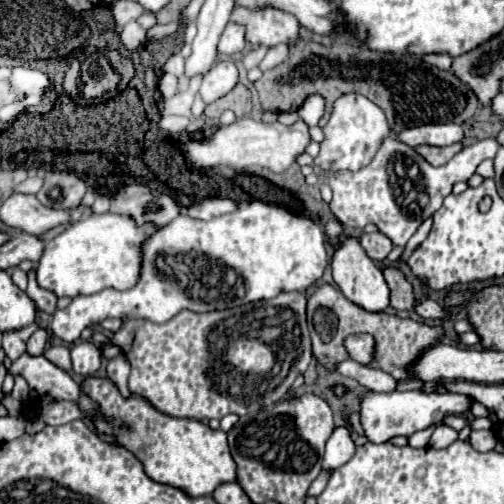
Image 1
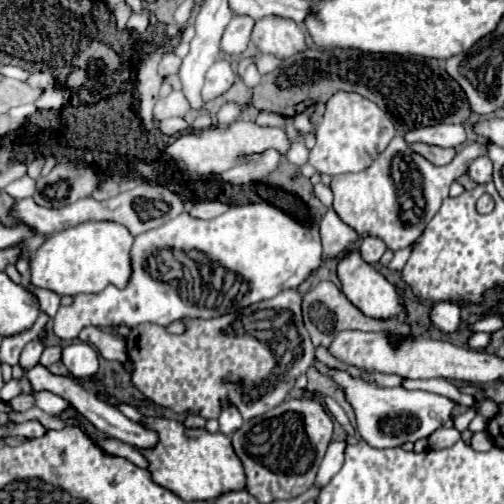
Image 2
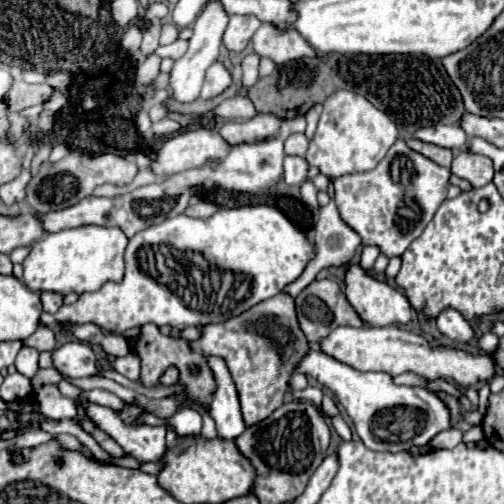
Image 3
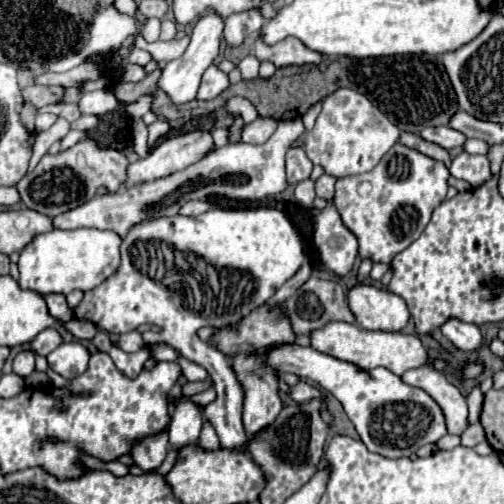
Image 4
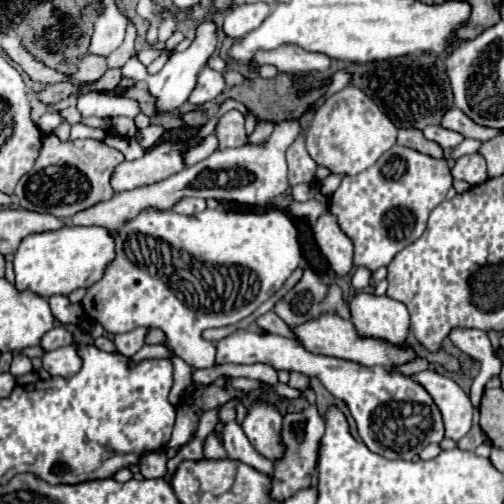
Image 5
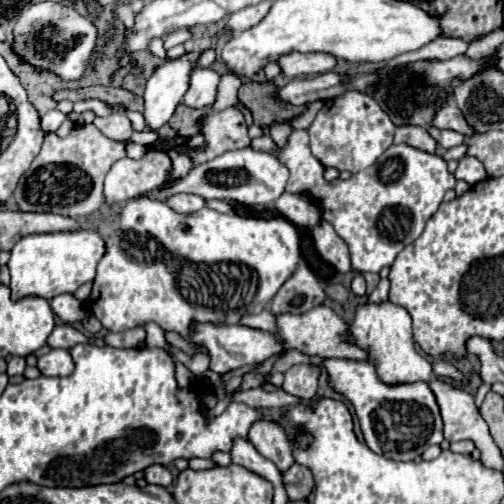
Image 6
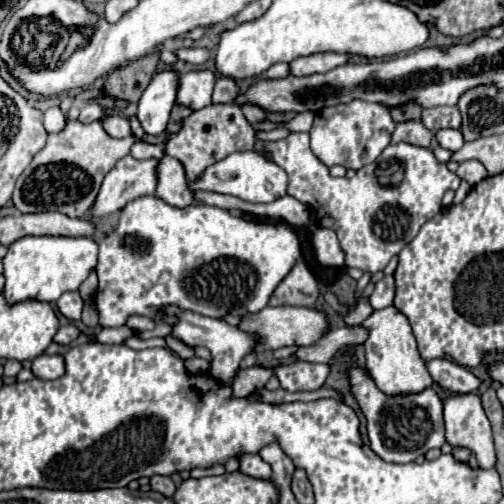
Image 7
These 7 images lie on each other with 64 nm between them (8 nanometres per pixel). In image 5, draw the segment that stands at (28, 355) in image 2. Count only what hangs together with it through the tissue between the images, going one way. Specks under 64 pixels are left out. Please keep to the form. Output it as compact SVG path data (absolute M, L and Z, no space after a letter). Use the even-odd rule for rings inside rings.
M14 354L10 372L12 372L14 376L22 376L22 374L32 372L32 362L30 362L30 358L28 358L26 354Z

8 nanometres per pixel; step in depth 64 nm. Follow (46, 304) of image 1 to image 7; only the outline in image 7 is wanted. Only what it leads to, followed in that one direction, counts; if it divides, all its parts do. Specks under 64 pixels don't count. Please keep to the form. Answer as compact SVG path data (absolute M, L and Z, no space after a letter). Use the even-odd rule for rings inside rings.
M64 292L64 294L56 300L56 308L58 308L58 312L60 312L64 318L68 318L68 320L80 320L84 302L82 302L82 298L80 298L78 292Z

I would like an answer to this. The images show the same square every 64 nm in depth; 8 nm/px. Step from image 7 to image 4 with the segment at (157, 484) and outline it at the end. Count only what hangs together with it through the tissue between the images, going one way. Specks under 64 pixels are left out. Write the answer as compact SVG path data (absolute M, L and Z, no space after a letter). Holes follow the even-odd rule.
M160 432L160 436L152 436L152 440L140 440L136 448L132 448L132 460L144 470L154 470L162 464L168 454L168 434Z

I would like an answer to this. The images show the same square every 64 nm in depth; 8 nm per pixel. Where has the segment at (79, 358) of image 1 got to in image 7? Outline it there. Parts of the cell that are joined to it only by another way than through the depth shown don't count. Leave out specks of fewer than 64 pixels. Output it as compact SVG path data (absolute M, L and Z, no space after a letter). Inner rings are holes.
M42 354L38 358L34 358L32 362L32 372L34 376L42 378L42 380L54 380L64 376L64 356L62 354Z

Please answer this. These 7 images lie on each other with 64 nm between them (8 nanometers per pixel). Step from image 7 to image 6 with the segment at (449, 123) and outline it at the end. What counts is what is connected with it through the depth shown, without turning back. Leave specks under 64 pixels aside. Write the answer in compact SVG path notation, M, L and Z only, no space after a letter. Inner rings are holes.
M446 104L436 112L436 118L432 122L432 126L436 128L448 128L448 130L456 130L462 136L470 138L476 136L476 132L472 132L472 126L464 120L464 114L460 112L460 108L456 104Z

